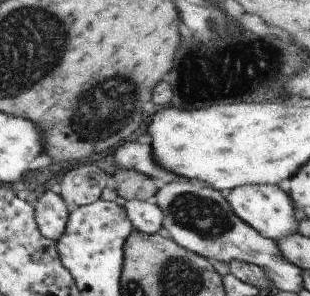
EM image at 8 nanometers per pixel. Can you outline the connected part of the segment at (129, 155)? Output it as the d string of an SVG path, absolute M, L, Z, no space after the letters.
M124 143L116 155L113 155L113 160L119 169L136 170L140 173L145 173L150 177L163 180L166 184L179 179L176 173L164 169L162 165L158 165L158 161L154 159L152 153L152 145L148 143Z

